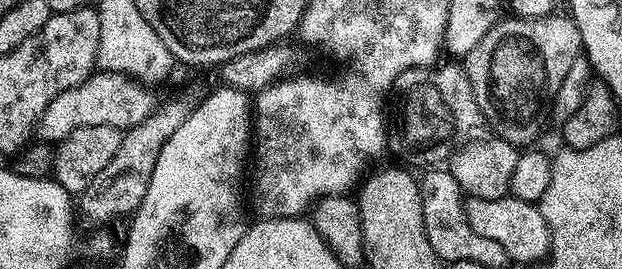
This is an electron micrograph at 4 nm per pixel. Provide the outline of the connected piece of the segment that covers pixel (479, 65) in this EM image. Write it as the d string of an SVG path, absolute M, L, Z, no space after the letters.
M518 16L518 18L505 18L502 22L497 22L488 27L483 36L483 40L479 40L479 44L475 44L475 48L471 48L471 52L464 55L463 69L467 80L471 84L471 92L473 98L479 104L481 109L481 117L487 123L496 137L502 138L512 143L513 146L518 148L529 148L534 145L533 142L541 134L541 129L545 126L545 121L548 123L551 118L551 111L553 108L553 101L555 96L559 92L559 84L563 84L563 76L567 76L567 71L570 70L571 64L575 64L577 58L582 57L583 47L581 44L581 33L577 25L573 23L572 17L565 16L565 18L557 18L558 16L546 16L543 18L526 18L524 16Z

